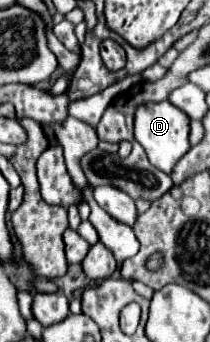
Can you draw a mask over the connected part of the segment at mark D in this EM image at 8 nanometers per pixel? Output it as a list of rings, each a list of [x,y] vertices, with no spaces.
[[[169,101],[143,103],[135,111],[135,141],[143,145],[149,161],[163,173],[171,173],[175,163],[189,151],[189,117]]]

